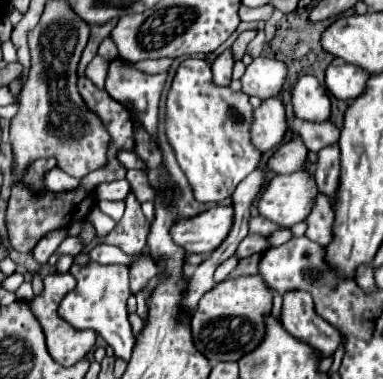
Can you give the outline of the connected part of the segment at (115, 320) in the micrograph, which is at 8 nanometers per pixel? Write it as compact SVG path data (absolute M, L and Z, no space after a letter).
M91 261L89 265L75 263L69 273L77 279L77 287L63 297L59 305L59 315L65 321L73 323L75 329L93 329L113 347L117 359L129 363L135 337L131 333L131 325L127 319L127 299L131 295L127 265L101 265L95 261Z

